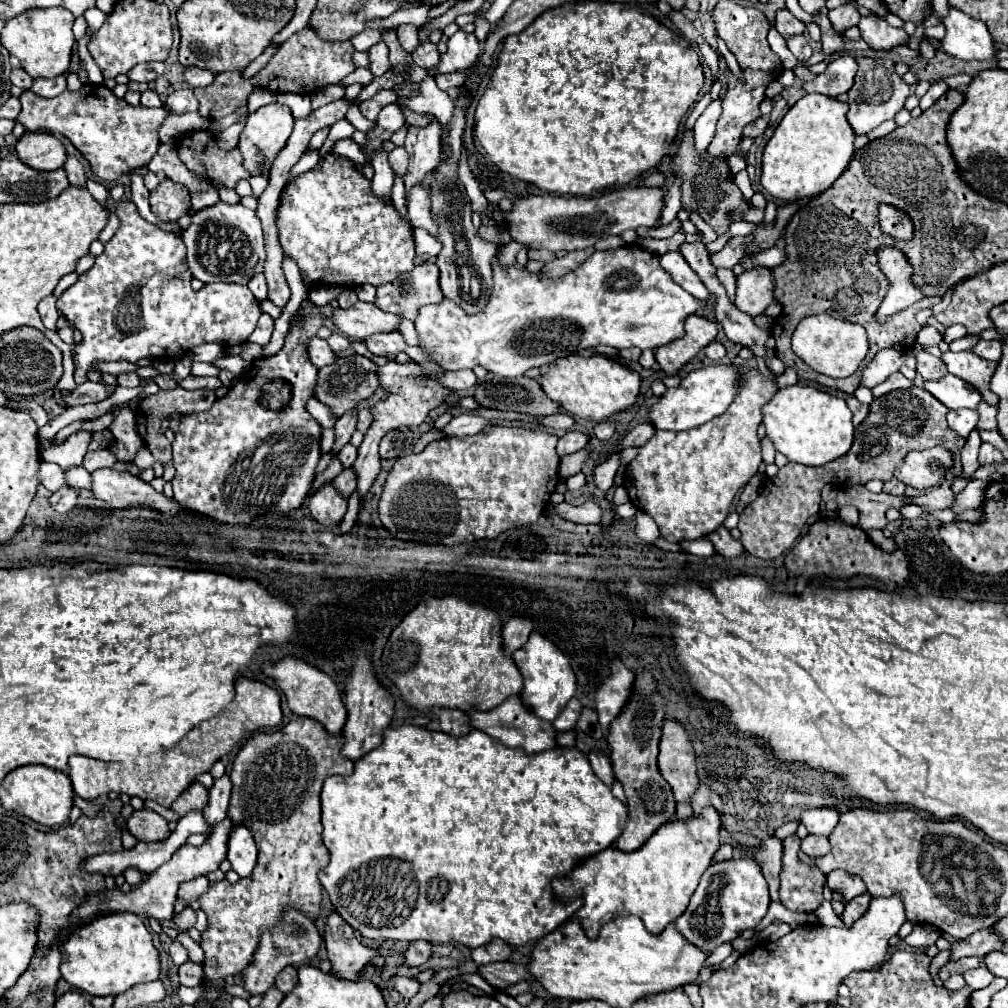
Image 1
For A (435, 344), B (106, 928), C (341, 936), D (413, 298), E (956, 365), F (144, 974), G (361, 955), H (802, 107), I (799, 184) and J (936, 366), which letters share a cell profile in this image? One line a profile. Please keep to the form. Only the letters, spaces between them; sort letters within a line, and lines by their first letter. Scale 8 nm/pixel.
A
B F
C G
D
E
H I
J

